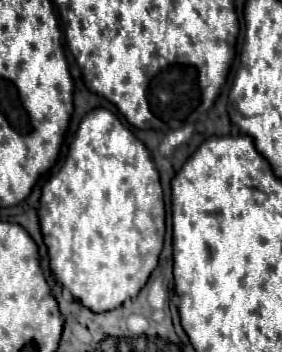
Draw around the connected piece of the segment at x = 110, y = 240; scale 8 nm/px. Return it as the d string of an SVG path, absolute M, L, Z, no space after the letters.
M106 108L88 112L80 122L76 138L68 148L64 166L42 188L42 206L38 216L50 254L52 274L92 312L106 312L122 306L124 300L134 298L144 288L152 270L158 266L166 234L166 210L160 174L144 142L140 142L120 122L120 118Z

